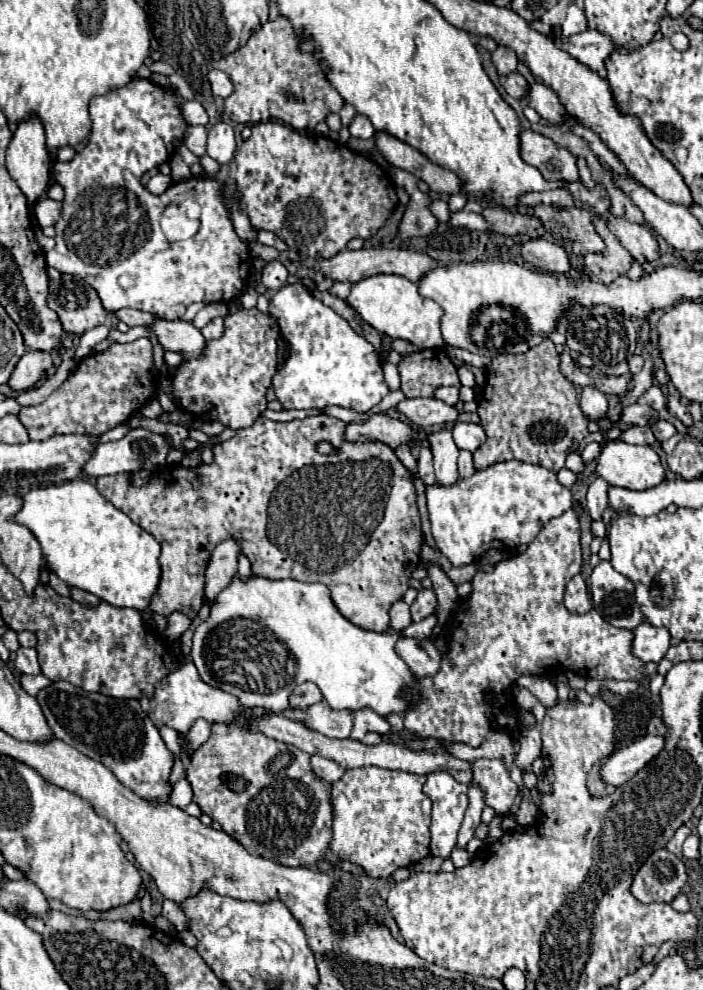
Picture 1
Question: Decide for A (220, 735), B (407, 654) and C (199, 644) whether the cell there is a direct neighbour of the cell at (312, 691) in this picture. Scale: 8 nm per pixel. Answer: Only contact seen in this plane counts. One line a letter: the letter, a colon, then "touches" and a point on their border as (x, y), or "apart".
A: apart
B: apart
C: touches (300, 684)

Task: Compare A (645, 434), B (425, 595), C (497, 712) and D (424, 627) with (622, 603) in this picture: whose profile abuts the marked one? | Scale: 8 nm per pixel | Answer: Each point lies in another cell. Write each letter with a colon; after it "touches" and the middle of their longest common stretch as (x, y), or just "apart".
A: apart
B: apart
C: touches (610, 623)
D: apart

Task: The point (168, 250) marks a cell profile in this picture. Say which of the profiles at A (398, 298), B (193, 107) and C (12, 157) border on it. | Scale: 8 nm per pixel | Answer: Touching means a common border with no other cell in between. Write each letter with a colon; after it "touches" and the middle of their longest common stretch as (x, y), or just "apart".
A: apart
B: touches (182, 114)
C: touches (50, 169)

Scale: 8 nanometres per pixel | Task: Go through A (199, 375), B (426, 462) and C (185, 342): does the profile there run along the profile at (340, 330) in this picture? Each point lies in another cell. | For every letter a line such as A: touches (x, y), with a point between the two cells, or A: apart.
A: touches (276, 320)
B: apart
C: apart

